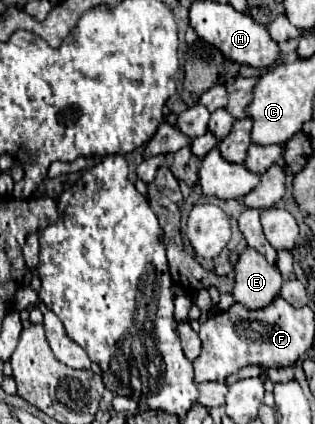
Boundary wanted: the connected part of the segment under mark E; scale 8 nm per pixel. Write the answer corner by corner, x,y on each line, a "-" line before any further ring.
245,248
235,264
233,298
247,310
261,310
279,296
283,278
277,266
271,266
263,254

